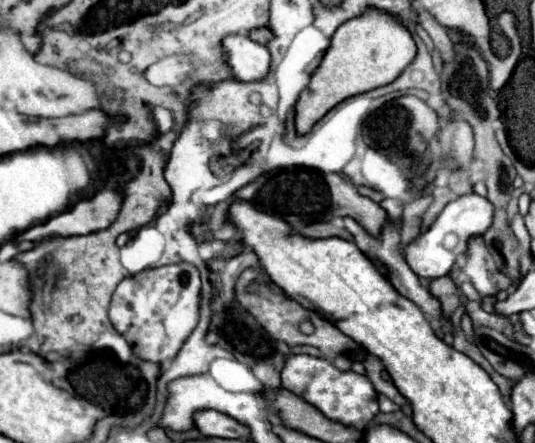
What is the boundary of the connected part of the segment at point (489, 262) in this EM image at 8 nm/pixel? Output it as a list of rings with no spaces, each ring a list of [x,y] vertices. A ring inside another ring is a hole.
[[[480,236],[470,240],[468,258],[462,270],[480,296],[496,296],[500,290],[506,290],[512,284],[512,278],[508,278],[508,274],[496,268],[494,258],[486,250]]]

